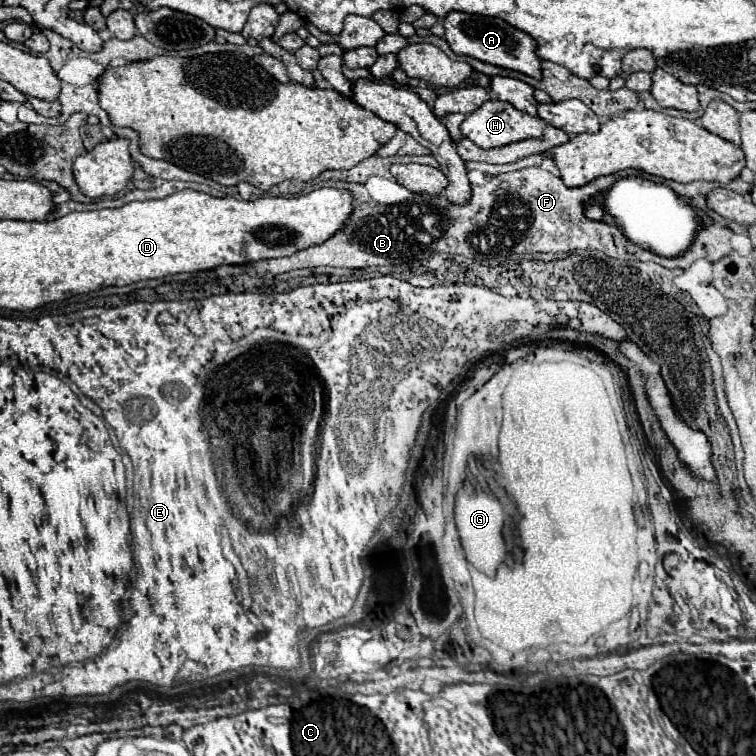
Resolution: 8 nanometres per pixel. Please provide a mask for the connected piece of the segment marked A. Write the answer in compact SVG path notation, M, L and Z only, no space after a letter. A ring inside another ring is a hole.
M449 12L443 18L443 26L445 26L445 40L449 42L455 54L473 56L481 62L489 62L501 68L523 72L533 78L541 78L541 66L539 66L541 60L535 54L535 40L529 34L505 24L503 20L479 18L479 16L471 16L465 12Z

